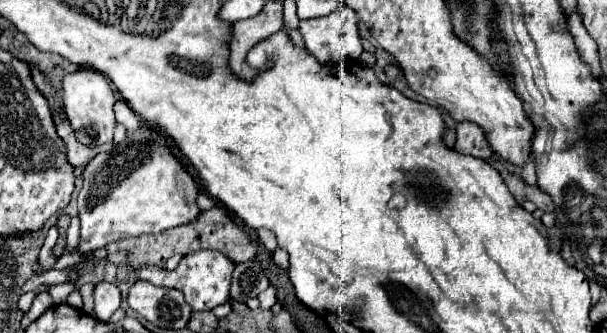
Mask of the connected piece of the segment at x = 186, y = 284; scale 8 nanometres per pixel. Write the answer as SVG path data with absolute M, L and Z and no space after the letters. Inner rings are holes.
M202 249L198 253L186 255L182 257L180 265L174 271L166 271L166 269L158 269L158 267L144 267L138 269L136 275L142 281L150 281L154 285L162 285L162 287L174 287L180 289L186 297L186 303L194 309L194 311L210 311L216 305L226 303L228 291L230 291L230 281L232 281L232 271L234 271L234 263L218 251L210 251L210 249Z

